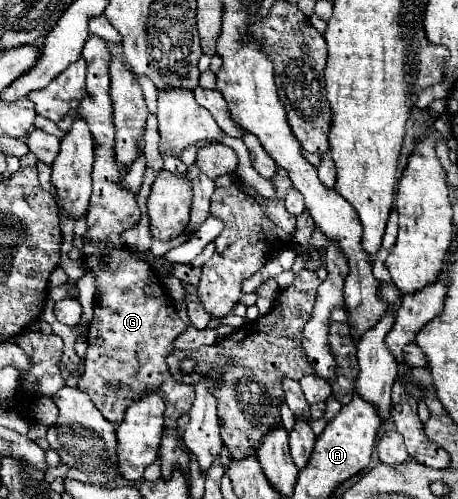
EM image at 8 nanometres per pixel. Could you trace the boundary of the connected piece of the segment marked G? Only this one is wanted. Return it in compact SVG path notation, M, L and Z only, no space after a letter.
M90 34L88 36L88 40L86 40L86 44L84 44L84 50L82 50L82 56L86 58L86 62L88 62L88 74L86 74L86 90L88 90L88 94L86 94L86 98L80 102L80 106L78 106L78 110L76 110L76 114L78 116L82 116L82 118L86 118L86 122L88 122L88 126L90 126L90 132L92 132L92 136L94 136L94 146L96 146L96 160L94 160L94 172L92 172L92 180L94 180L94 190L92 190L92 198L90 198L90 208L88 208L88 216L86 216L86 220L88 220L88 232L86 232L86 242L84 242L84 266L90 270L90 272L94 272L96 274L96 304L94 304L94 318L92 318L92 322L90 322L90 326L88 326L88 334L86 334L86 342L90 344L88 346L88 352L86 352L86 358L84 358L84 372L82 372L82 378L78 380L78 388L82 390L82 392L86 392L88 396L90 396L90 400L94 402L94 406L98 406L98 410L102 412L102 416L106 416L106 420L110 420L110 422L120 422L122 418L124 418L124 412L126 412L126 408L132 404L132 402L136 402L146 390L154 390L154 392L158 392L162 398L164 398L164 402L166 402L166 430L164 430L164 436L162 436L162 446L160 446L160 458L162 458L162 478L170 478L170 474L172 474L172 470L174 468L182 468L184 470L184 474L186 474L186 480L190 480L190 476L188 476L188 456L186 456L186 452L178 446L178 438L176 438L176 420L184 414L184 412L188 412L190 410L190 406L192 406L192 400L194 400L194 386L192 384L182 384L182 382L178 382L178 380L174 380L172 378L172 374L170 374L170 368L168 368L168 364L166 364L166 358L168 358L168 354L174 350L174 340L186 330L186 324L180 320L180 316L176 314L176 308L174 308L174 302L166 296L166 292L164 292L164 288L162 288L162 282L160 282L160 278L156 276L156 272L150 268L150 264L148 262L142 262L142 260L136 260L136 258L132 258L130 256L130 252L125 246L125 242L120 240L120 232L124 232L126 228L130 228L130 226L134 226L138 220L140 220L140 210L138 210L138 204L136 204L136 196L132 194L132 192L128 192L128 190L122 190L122 188L118 188L116 186L116 182L126 174L122 168L118 168L116 166L116 162L114 162L114 124L112 124L112 102L110 102L110 94L108 94L108 90L110 90L110 60L112 60L112 54L110 54L110 48L108 48L108 42L104 40L104 38L100 38L100 36L96 36L96 34Z

